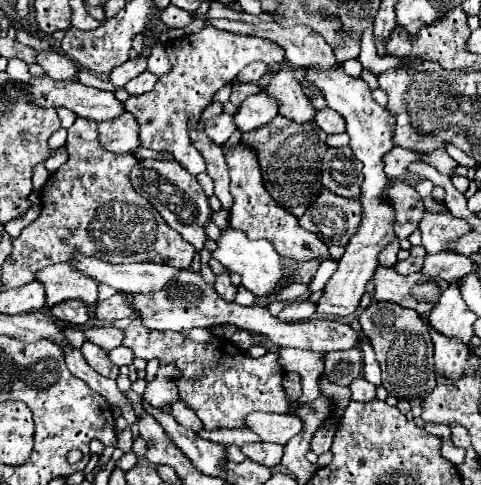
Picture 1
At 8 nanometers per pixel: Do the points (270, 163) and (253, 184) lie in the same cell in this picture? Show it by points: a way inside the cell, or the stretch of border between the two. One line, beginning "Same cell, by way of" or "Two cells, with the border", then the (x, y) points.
Two cells, with the border (249, 146), (254, 147), (255, 155), (258, 156), (258, 162), (261, 166), (261, 173), (265, 189), (273, 196), (275, 202)

